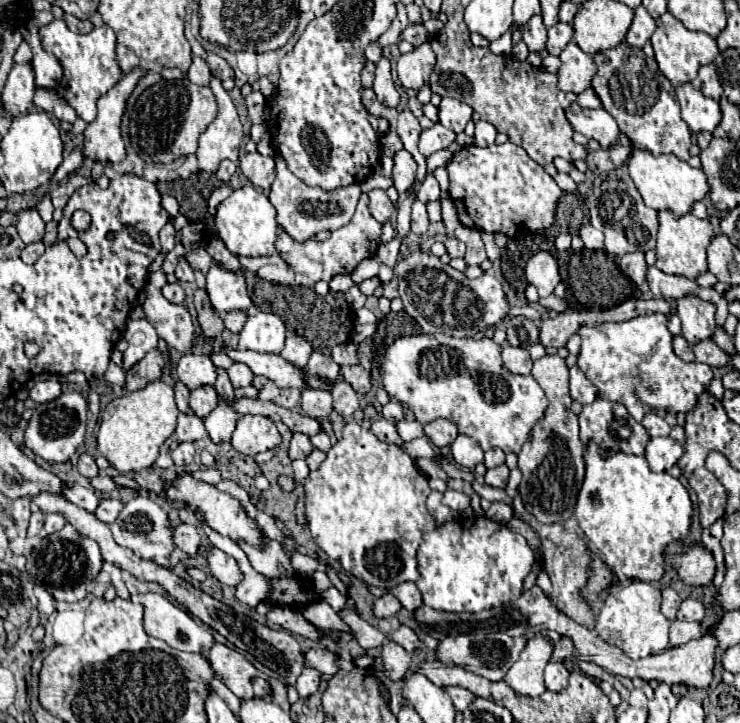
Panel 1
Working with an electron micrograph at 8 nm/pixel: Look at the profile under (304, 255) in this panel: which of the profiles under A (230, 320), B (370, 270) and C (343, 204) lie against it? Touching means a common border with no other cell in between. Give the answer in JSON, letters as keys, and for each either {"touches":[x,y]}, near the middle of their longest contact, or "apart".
{"A":"apart","B":{"touches":[359,262]},"C":{"touches":[351,217]}}

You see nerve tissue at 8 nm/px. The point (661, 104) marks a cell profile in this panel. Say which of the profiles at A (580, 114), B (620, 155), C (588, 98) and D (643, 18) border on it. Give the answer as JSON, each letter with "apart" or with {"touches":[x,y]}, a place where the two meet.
{"A":{"touches":[613,118]},"B":{"touches":[627,138]},"C":{"touches":[597,96]},"D":{"touches":[632,45]}}

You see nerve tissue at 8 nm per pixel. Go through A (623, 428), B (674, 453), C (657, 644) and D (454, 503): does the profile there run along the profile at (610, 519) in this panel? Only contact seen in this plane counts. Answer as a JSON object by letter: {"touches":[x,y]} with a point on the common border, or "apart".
{"A":{"touches":[614,452]},"B":{"touches":[651,467]},"C":{"touches":[639,580]},"D":"apart"}

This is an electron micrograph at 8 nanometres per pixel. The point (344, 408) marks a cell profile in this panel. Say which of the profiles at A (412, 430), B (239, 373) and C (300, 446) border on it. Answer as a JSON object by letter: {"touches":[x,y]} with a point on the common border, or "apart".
{"A":"apart","B":"apart","C":"apart"}

